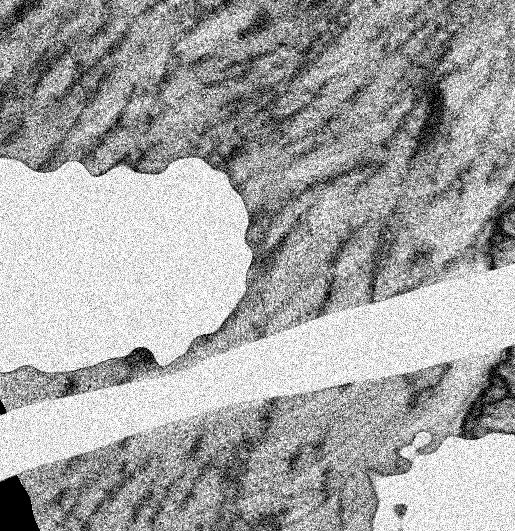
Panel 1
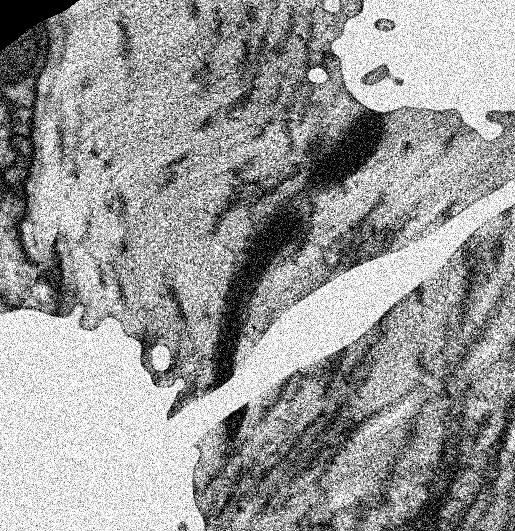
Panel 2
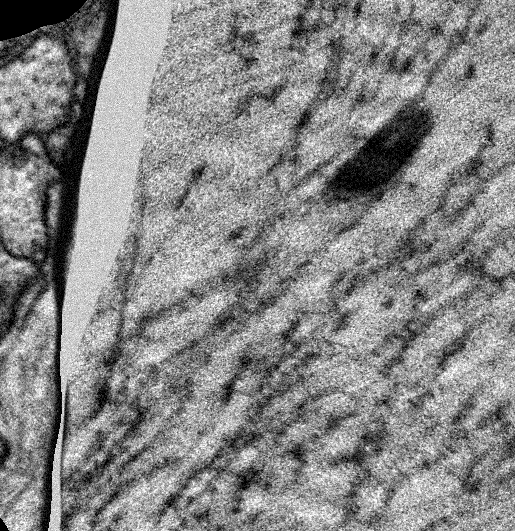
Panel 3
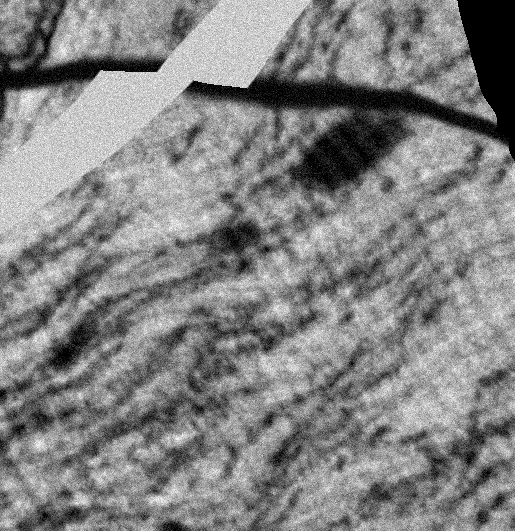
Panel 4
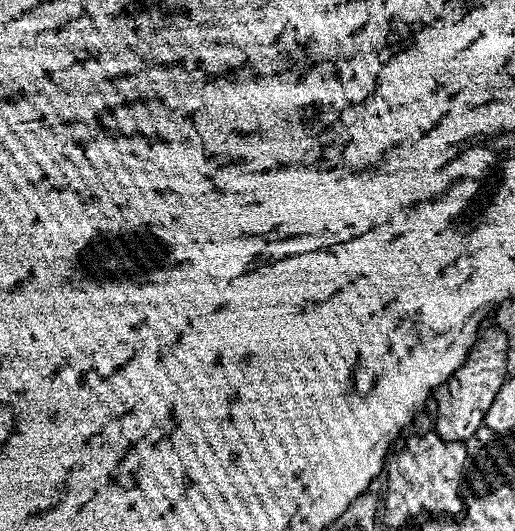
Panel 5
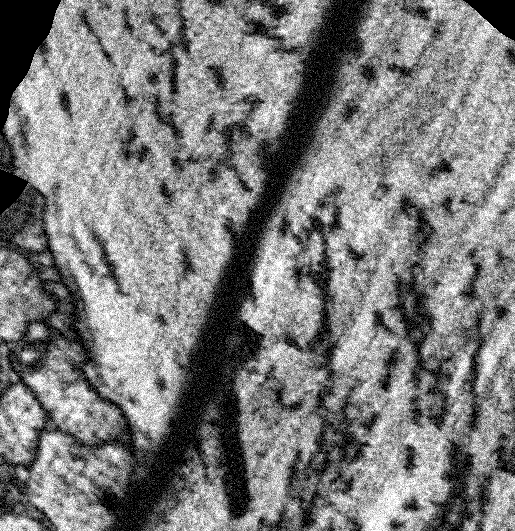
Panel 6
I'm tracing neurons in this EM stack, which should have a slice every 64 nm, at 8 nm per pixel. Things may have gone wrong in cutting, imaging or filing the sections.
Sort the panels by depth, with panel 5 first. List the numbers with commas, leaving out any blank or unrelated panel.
5, 1, 3, 4, 6, 2

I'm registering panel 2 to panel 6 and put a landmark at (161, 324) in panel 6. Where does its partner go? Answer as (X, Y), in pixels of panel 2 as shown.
(104, 165)

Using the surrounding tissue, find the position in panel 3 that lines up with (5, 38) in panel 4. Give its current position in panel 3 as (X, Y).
(39, 115)

